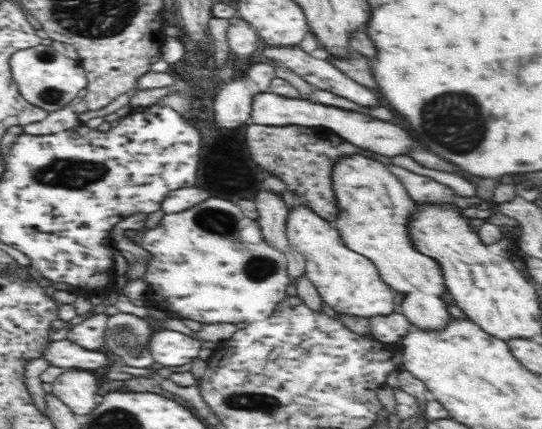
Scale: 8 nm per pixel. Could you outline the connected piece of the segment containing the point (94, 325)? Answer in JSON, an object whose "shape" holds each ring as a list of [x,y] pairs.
{"shape":[[[105,314],[93,315],[81,324],[71,326],[67,339],[87,350],[95,351],[104,346],[104,334],[108,317]]]}

